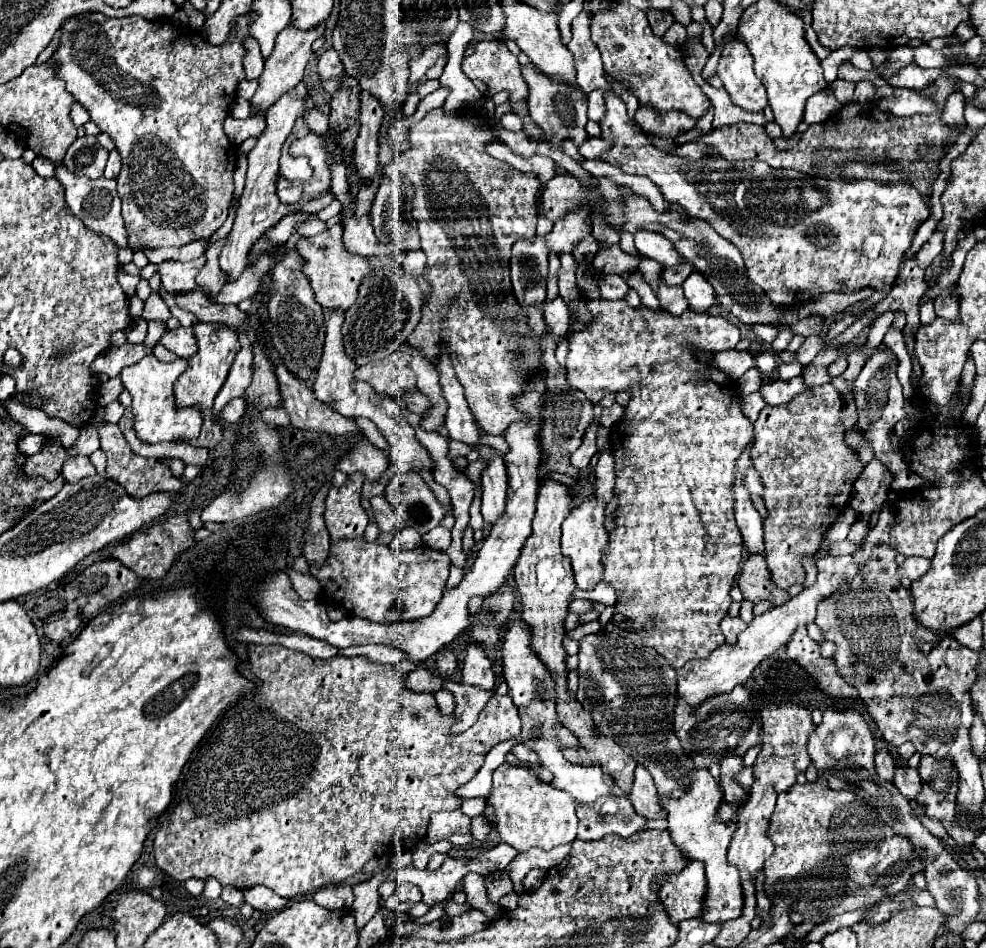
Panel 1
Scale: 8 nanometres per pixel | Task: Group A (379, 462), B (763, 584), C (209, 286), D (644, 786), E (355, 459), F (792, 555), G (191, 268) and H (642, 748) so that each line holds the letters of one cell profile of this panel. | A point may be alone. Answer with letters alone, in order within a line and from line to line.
A E
B
C
D
F
G
H

